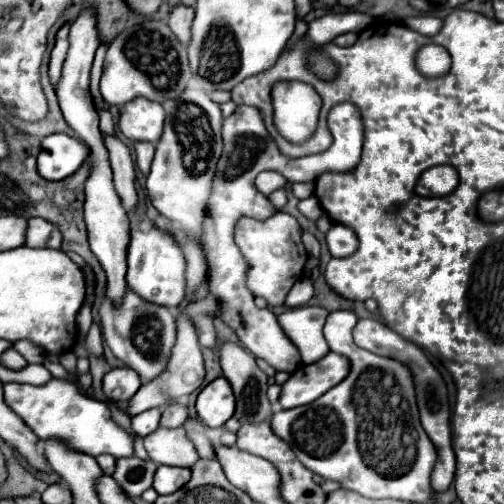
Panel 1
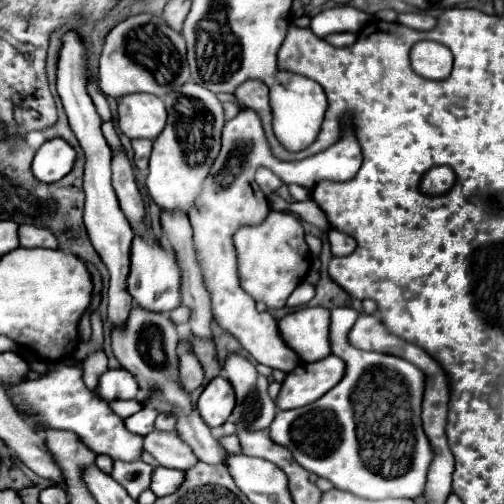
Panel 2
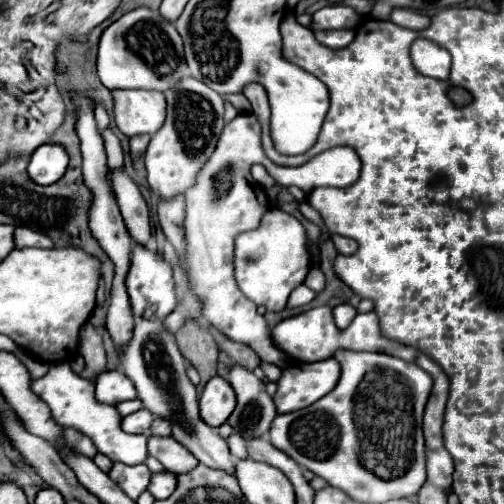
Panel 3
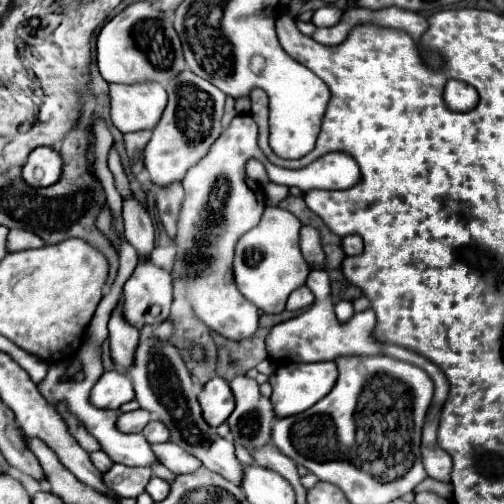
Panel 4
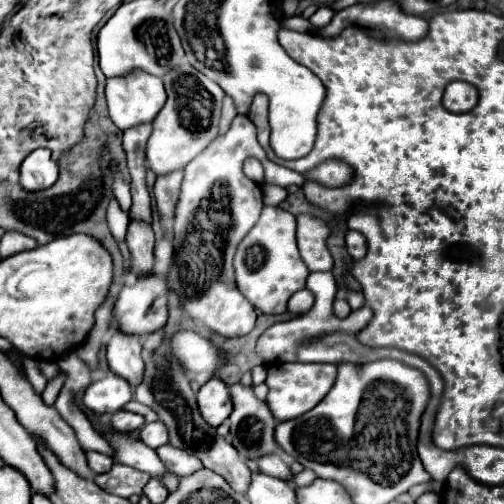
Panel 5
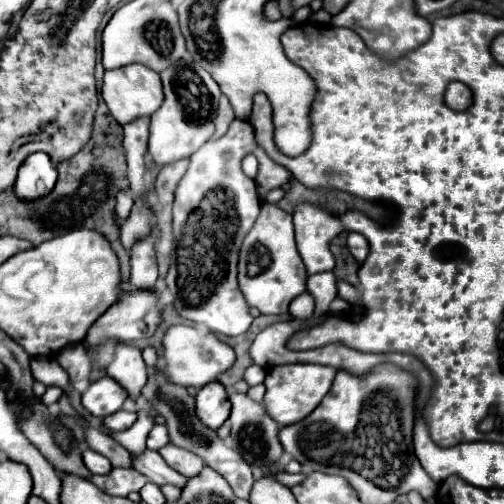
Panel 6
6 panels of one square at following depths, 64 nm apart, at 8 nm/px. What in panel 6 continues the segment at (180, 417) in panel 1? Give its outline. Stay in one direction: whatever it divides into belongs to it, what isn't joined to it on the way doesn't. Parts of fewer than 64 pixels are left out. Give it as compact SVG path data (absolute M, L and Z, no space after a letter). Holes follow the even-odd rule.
M156 424L152 426L152 432L148 434L148 440L146 440L146 446L150 450L160 450L162 446L166 446L170 440L168 440L168 432L164 428L164 424Z

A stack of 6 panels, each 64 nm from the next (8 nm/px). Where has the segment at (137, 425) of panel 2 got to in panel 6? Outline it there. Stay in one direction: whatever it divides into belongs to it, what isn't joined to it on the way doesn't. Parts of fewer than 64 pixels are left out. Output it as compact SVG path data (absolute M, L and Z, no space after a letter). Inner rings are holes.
M118 410L116 414L112 414L112 416L106 416L104 424L106 424L106 428L108 428L108 430L114 430L114 432L118 432L118 430L126 430L126 428L130 428L130 426L132 426L136 420L138 420L138 414L136 414L136 412Z

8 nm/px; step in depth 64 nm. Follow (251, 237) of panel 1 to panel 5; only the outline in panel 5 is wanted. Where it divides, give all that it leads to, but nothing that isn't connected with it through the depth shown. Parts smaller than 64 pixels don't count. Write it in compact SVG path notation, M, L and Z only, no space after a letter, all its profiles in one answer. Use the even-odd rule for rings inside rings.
M264 206L258 224L238 244L234 256L238 290L264 314L286 312L288 298L306 286L310 270L300 258L296 246L296 218L280 206Z

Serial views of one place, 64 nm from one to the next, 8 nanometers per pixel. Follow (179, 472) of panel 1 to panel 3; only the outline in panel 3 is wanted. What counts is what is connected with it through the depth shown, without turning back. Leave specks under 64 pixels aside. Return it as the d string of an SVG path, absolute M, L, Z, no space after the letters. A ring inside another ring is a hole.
M158 472L158 474L152 474L152 480L150 480L150 486L148 486L150 494L154 498L168 498L174 490L176 490L176 474L174 472Z

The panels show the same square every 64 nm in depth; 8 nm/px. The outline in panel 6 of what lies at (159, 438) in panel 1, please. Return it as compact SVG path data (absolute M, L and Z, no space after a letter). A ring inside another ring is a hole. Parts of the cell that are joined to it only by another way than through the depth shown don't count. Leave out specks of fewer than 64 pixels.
M166 444L164 448L158 450L158 454L166 460L166 464L170 468L174 468L176 472L180 472L186 478L196 476L204 468L204 462L200 460L200 456L184 450L184 448L176 448L174 444Z

